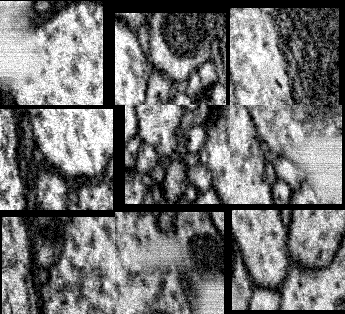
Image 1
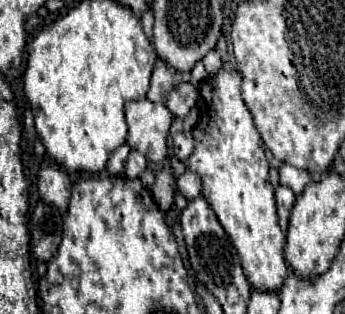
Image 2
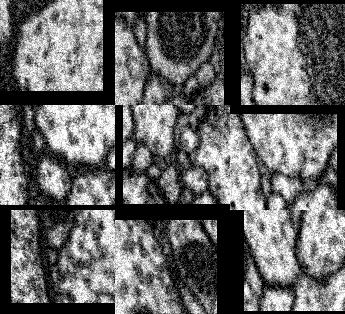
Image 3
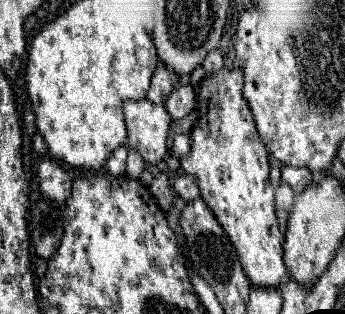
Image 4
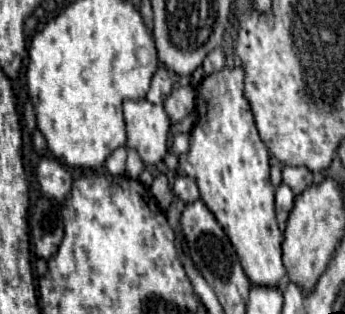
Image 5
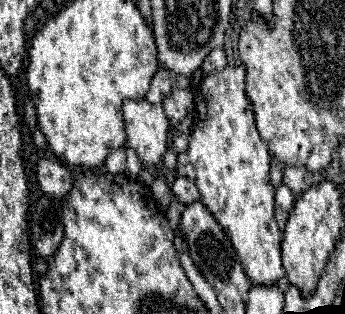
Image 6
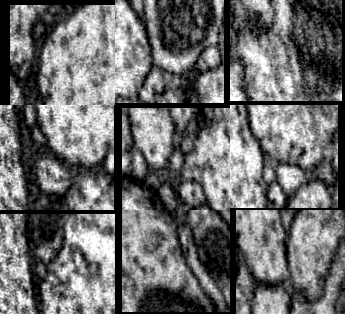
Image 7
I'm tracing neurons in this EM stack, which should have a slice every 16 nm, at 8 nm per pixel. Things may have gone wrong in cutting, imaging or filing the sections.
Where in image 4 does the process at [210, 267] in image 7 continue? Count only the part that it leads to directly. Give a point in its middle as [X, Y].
[213, 257]

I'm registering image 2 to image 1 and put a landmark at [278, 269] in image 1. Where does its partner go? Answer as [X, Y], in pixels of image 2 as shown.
[276, 274]

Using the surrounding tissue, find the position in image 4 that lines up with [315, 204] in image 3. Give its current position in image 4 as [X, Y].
[324, 195]

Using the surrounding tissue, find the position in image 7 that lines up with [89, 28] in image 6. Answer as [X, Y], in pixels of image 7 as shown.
[98, 32]

